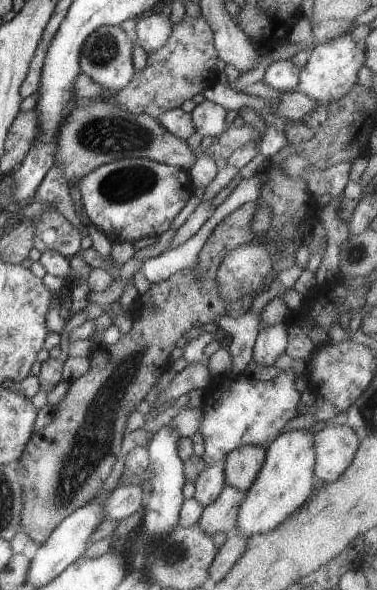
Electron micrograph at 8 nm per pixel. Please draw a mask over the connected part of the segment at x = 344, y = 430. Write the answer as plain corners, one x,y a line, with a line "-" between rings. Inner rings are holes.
330,425
324,427
315,435
315,454
317,457
314,473
320,483
335,482
344,470
353,462
361,439
357,433
347,425

